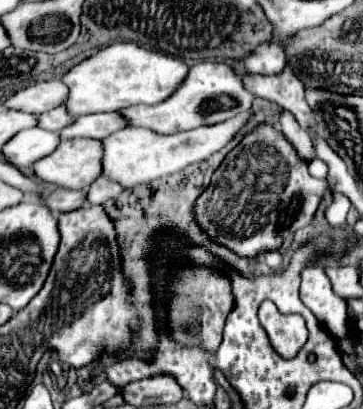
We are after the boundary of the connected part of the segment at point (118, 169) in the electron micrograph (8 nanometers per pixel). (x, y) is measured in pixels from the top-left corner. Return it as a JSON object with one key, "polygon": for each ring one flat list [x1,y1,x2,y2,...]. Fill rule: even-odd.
{"polygon":[[246,111,246,113,236,115,230,121,210,125,210,127,198,127,192,131,182,131,176,135,160,135,160,133,152,133,150,129,140,129,140,127,120,129,112,133,110,137,102,139,102,145,104,145,104,161,102,161,104,173,102,175,120,183,122,187,136,187,140,183,148,183,152,179,176,173,192,163,208,159,212,153,222,149,234,137,234,133,242,129,242,125,250,119,250,115,252,111]]}

